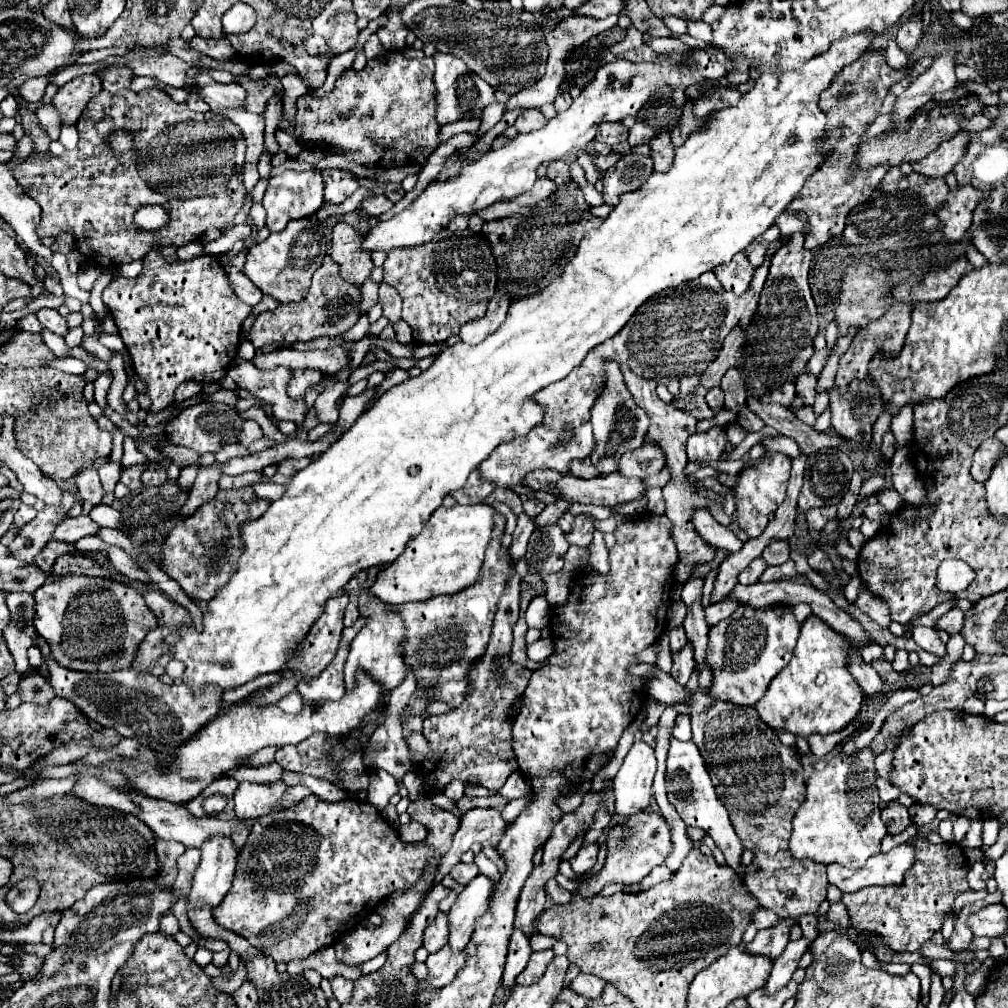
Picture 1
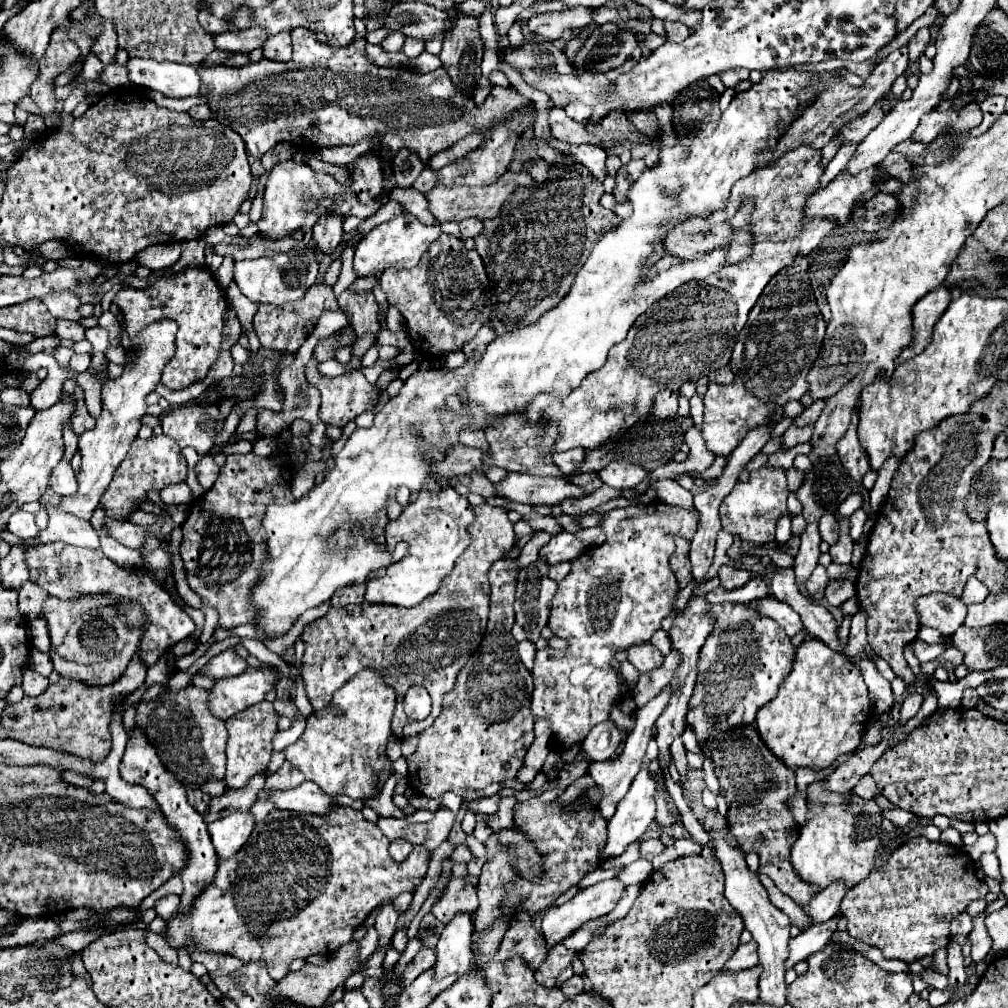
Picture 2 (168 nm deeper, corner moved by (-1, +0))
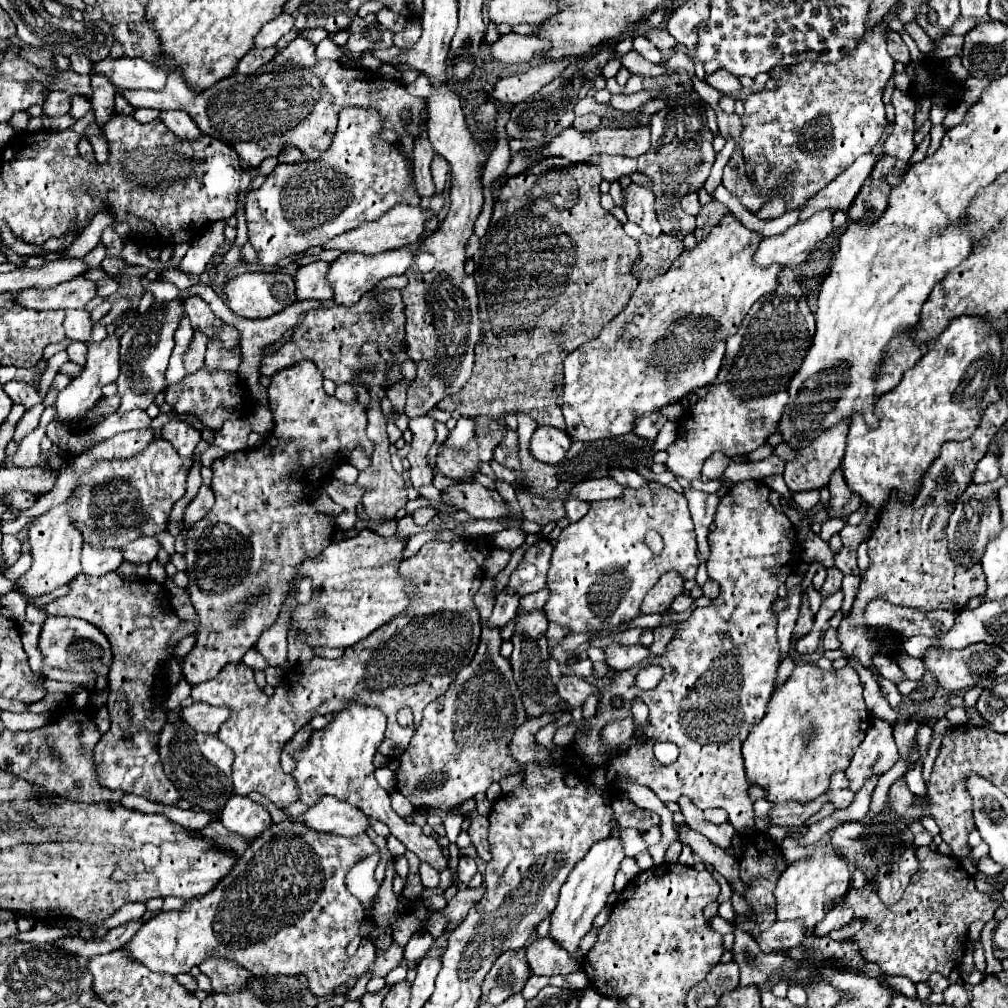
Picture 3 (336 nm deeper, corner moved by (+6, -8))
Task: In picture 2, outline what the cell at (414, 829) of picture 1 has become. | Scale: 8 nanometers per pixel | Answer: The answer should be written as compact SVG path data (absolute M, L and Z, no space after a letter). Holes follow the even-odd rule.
M398 839L398 841L390 843L390 855L394 857L394 861L404 861L410 851L412 851L412 843L408 843L408 841Z

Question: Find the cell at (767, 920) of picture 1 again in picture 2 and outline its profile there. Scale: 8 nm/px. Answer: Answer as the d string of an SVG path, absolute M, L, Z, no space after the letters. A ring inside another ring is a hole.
M688 769L686 773L686 779L684 779L684 797L688 797L694 805L692 805L692 811L696 813L696 817L700 819L700 823L710 831L710 837L716 841L716 857L724 869L724 875L726 875L726 899L730 901L730 905L742 915L744 919L744 925L746 929L752 933L752 939L756 941L758 945L758 957L760 957L760 967L762 967L762 975L760 975L760 1001L764 1003L770 1003L774 1007L782 1007L786 1005L786 991L788 991L788 985L784 983L784 973L786 973L786 957L788 957L788 939L790 939L790 919L778 911L770 899L768 899L768 893L764 889L764 885L760 883L758 879L758 873L750 871L746 861L744 861L744 853L740 849L734 849L726 843L724 839L724 831L728 827L726 819L720 817L718 813L712 813L708 811L704 805L702 805L702 789L706 787L704 783L704 777L702 777L702 769Z

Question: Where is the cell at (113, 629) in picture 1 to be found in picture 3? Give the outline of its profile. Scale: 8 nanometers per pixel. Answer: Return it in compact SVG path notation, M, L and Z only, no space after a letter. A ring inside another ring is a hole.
M47 617L39 637L39 649L43 653L43 675L55 681L85 683L89 679L107 677L113 661L113 651L107 637L87 621Z

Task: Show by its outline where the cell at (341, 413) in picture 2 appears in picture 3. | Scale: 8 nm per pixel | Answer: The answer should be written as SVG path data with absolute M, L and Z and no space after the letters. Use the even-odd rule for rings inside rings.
M299 361L271 377L271 385L267 387L269 393L269 407L277 421L277 435L271 433L265 443L257 449L227 453L223 459L217 459L213 469L211 489L217 495L215 507L195 525L185 531L185 561L187 561L187 593L191 603L199 615L199 635L195 647L189 651L183 663L183 675L189 685L203 683L213 679L223 665L231 661L241 661L243 655L257 643L259 635L269 629L279 611L281 603L289 591L289 583L299 569L303 559L317 557L323 547L333 541L335 523L333 517L317 513L311 505L311 493L319 487L321 479L337 465L345 461L339 455L341 449L355 449L363 447L367 453L373 451L373 443L365 435L367 417L365 409L359 401L339 401L333 395L327 395L321 385L323 377L311 361ZM281 409L281 411L279 411ZM285 409L285 411L283 411ZM291 415L291 417L289 417ZM273 441L273 447L271 443ZM341 461L341 463L339 463ZM275 547L277 547L277 561L275 561ZM271 551L271 555L269 555ZM213 563L213 565L211 565ZM243 605L243 611L237 613L237 607Z

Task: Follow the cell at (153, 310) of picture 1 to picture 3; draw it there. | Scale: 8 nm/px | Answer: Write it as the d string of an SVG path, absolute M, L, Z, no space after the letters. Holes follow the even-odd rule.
M195 329L193 339L191 339L191 343L189 343L189 349L187 349L185 357L183 357L187 373L195 373L195 371L199 371L199 369L203 367L205 349L207 349L207 335L205 335L203 331Z

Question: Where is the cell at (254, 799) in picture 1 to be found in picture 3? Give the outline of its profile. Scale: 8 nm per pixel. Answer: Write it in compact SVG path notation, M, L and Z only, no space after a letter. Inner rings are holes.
M329 795L319 797L299 817L309 829L315 829L319 833L343 835L343 837L353 837L355 833L363 833L369 827L363 811Z

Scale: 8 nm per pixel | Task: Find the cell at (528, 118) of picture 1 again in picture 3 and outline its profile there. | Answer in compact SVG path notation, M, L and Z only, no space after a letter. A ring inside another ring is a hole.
M599 153L599 155L591 155L587 161L587 165L601 169L601 175L605 181L615 181L623 175L631 175L637 171L637 159L625 157L625 155L607 155L607 153Z

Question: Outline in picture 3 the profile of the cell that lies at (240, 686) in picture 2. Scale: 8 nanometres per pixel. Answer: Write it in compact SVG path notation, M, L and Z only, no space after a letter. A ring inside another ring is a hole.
M193 703L189 707L183 709L181 717L195 729L201 733L217 733L219 725L225 723L231 717L231 709L229 707L213 707L207 703Z

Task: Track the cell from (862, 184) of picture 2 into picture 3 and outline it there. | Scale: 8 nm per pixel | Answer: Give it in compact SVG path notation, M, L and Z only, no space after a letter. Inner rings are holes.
M823 209L805 221L797 221L785 233L767 237L759 243L755 263L771 265L781 263L785 267L797 267L803 263L813 247L833 231L833 211Z

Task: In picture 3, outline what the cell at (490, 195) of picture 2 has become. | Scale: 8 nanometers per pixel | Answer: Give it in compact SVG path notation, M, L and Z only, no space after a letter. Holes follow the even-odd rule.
M401 203L401 205L395 205L395 209L391 209L389 213L385 213L383 219L375 221L375 223L369 223L369 225L359 225L359 229L353 229L353 231L347 231L331 241L327 241L327 245L323 245L323 249L339 249L343 253L347 251L355 251L355 253L363 253L363 255L371 255L371 253L381 253L381 251L387 251L387 249L399 249L399 247L407 247L415 241L419 241L425 233L425 223L433 217L433 211L425 211L423 207L419 205L407 205L407 203Z

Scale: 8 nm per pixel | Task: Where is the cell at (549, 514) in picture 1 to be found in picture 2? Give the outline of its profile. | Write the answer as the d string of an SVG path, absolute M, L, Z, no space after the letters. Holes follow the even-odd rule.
M542 531L534 533L534 537L524 545L520 557L516 559L516 567L518 567L518 571L522 571L522 569L526 569L528 565L532 565L532 563L538 559L538 551L540 551L540 547L546 545L548 541L550 541L550 535L548 535L548 533L542 533Z

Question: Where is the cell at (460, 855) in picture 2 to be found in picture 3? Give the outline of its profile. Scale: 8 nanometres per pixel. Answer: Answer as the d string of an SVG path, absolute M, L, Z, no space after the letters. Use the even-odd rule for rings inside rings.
M349 701L345 709L333 715L333 721L327 727L313 731L309 741L301 747L301 751L295 751L291 755L297 763L291 775L299 789L299 801L305 805L311 805L321 795L333 795L345 803L351 803L353 807L361 809L365 815L371 815L377 821L383 821L389 827L391 835L395 835L421 861L429 863L441 873L443 869L447 869L447 859L443 857L439 843L423 835L419 825L415 827L403 821L391 809L389 793L375 781L373 757L377 753L377 747L383 743L383 733L385 733L385 715L379 713L377 707Z

